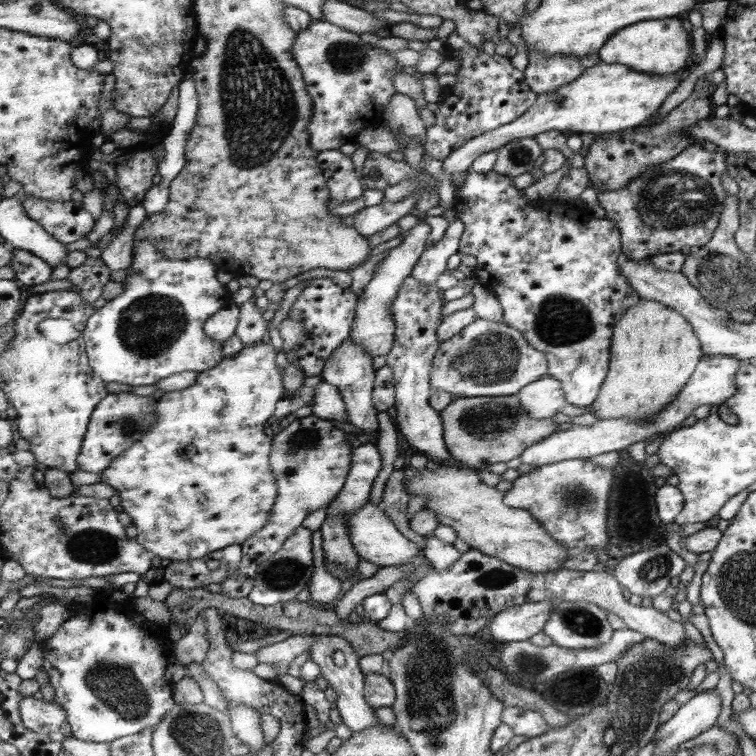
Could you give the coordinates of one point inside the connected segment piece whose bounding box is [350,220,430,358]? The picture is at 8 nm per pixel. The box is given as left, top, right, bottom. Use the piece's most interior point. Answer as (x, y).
(374, 327)

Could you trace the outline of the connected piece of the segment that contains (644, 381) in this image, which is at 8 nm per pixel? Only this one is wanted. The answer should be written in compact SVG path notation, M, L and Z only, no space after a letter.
M644 300L624 311L614 325L609 371L590 413L598 420L652 419L664 411L687 385L704 358L701 341L692 325L673 308Z

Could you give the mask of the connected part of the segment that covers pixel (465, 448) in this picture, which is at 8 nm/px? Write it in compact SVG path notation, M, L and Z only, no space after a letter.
M517 395L457 397L441 413L444 422L444 439L455 463L470 469L486 469L496 462L508 462L523 454L526 448L540 442L557 431L553 418L542 420L530 417L522 408Z

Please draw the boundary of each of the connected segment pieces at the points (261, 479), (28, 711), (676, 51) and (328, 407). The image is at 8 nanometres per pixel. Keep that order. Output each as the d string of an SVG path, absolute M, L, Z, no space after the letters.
M269 342L245 346L236 356L232 358L224 357L216 367L210 370L199 372L196 375L196 382L181 391L165 392L157 400L158 419L156 424L132 447L118 455L110 463L108 468L100 473L100 482L110 484L118 491L121 506L124 512L132 519L132 524L136 526L138 534L135 537L142 545L145 545L156 557L156 561L163 558L168 560L190 560L208 555L209 552L229 547L232 544L240 546L252 535L256 535L261 528L266 526L273 514L273 506L277 500L278 485L273 469L269 463L269 454L272 450L273 442L270 436L264 434L264 422L274 414L277 402L282 397L282 386L280 371L276 365L277 350Z
M33 697L22 698L20 704L21 719L30 730L49 735L60 730L67 721L67 712L56 702L36 700Z
M672 17L670 19L645 20L641 23L630 25L616 32L608 38L606 44L598 51L599 58L602 62L608 64L623 64L638 72L645 72L652 75L672 75L688 66L688 58L690 58L690 36L684 28L684 22L681 17Z
M323 379L315 386L315 397L309 406L312 409L312 415L331 421L343 420L348 422L345 402L338 389Z

